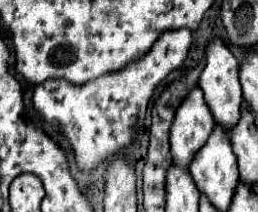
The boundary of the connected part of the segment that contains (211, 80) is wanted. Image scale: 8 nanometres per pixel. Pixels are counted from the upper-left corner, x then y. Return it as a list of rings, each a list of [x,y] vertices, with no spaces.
[[[218,39],[208,45],[206,57],[208,57],[206,67],[200,75],[198,87],[202,87],[202,91],[204,91],[206,105],[210,107],[210,113],[212,113],[216,125],[222,127],[222,131],[230,133],[234,129],[234,125],[238,123],[240,109],[242,109],[242,87],[240,87],[240,81],[238,81],[238,61],[230,53],[230,49]]]

